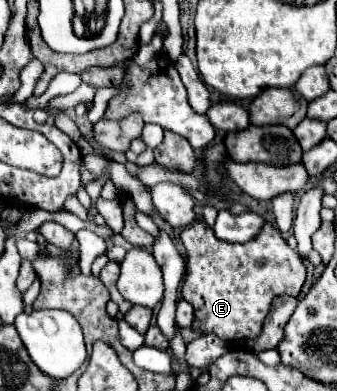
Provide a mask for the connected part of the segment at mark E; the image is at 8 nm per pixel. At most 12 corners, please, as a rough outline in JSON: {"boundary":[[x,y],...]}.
{"boundary":[[272,223],[224,243],[180,233],[192,329],[256,339],[272,299],[298,295],[302,257]]}

